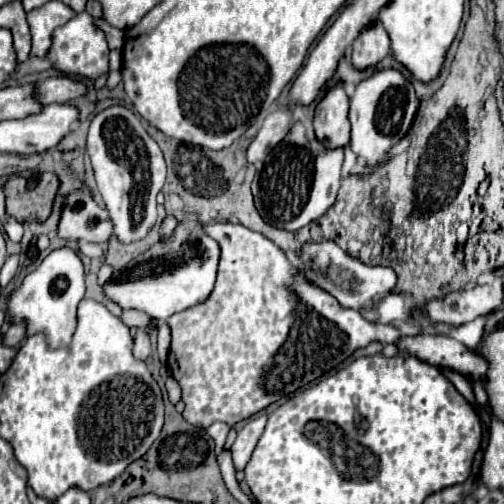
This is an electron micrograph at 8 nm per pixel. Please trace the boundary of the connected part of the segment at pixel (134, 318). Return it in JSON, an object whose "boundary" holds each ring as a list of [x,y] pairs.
{"boundary":[[[123,311],[123,315],[121,317],[125,317],[125,323],[129,325],[129,327],[145,327],[147,323],[149,323],[149,317],[145,315],[145,313],[141,313],[141,311]]]}

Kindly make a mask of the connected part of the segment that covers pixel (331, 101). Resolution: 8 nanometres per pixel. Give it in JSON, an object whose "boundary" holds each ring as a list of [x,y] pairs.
{"boundary":[[[343,83],[327,91],[315,109],[313,129],[325,147],[345,147],[349,143],[349,97]]]}

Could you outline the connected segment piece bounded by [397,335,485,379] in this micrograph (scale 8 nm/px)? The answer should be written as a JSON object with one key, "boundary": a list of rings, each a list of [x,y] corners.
{"boundary":[[[417,335],[403,337],[399,343],[401,355],[415,355],[429,365],[449,367],[461,375],[481,379],[485,375],[485,359],[473,353],[463,343],[443,335]]]}

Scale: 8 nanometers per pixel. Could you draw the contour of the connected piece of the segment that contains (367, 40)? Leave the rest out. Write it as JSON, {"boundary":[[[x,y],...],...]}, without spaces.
{"boundary":[[[381,23],[371,25],[359,33],[359,37],[353,41],[351,51],[351,63],[355,69],[367,69],[375,63],[379,63],[387,53],[391,51],[389,35]]]}

